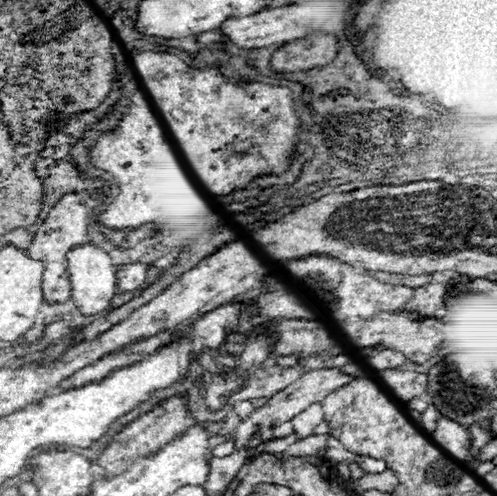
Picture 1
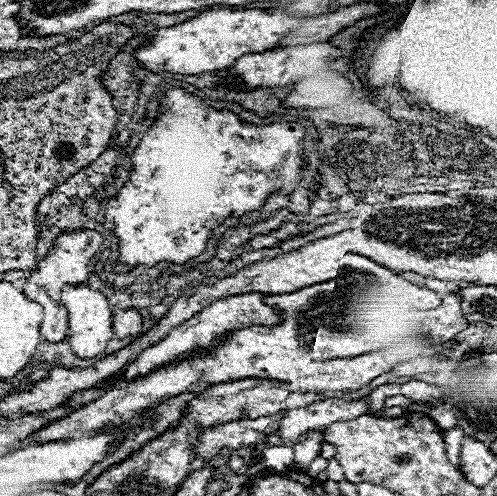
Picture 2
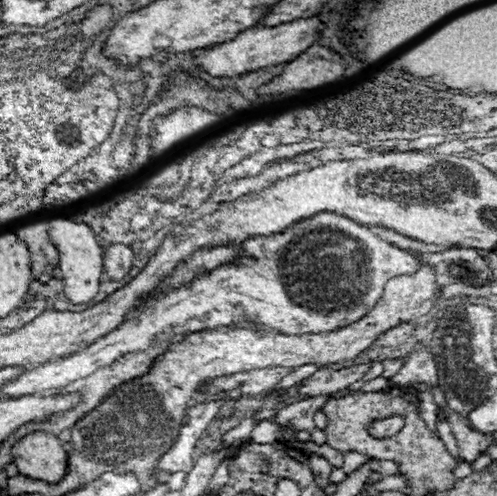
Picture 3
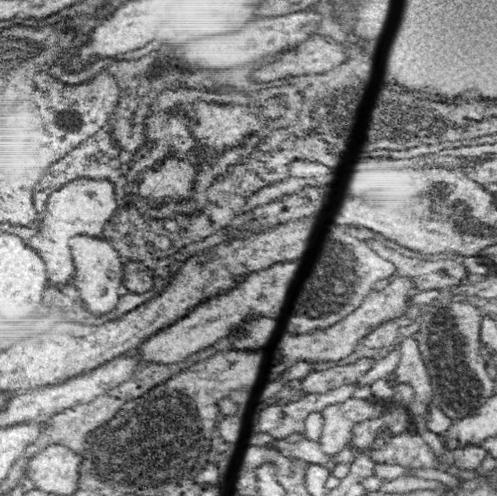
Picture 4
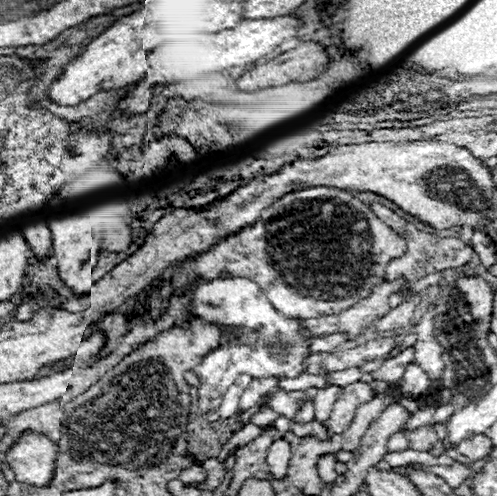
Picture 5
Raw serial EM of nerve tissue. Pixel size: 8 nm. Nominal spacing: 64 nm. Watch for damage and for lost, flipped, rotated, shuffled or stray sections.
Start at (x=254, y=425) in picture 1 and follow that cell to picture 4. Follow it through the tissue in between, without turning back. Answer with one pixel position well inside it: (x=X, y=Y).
(x=318, y=383)

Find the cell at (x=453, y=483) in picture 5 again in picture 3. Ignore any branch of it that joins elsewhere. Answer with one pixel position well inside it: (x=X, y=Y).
(x=393, y=484)

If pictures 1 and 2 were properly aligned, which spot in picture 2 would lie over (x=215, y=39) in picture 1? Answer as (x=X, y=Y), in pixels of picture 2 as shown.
(x=235, y=73)

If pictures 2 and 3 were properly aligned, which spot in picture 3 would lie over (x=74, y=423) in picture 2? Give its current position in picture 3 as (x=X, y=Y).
(x=65, y=370)

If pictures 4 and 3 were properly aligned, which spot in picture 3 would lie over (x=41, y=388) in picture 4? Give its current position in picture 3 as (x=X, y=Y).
(x=26, y=371)

